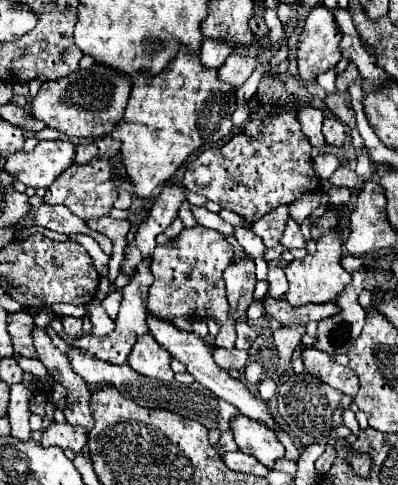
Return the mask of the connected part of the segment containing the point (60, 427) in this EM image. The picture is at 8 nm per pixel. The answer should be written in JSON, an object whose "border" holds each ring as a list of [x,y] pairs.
{"border":[[[50,424],[42,432],[42,446],[60,446],[60,448],[70,448],[74,452],[80,452],[86,446],[86,432],[80,430],[80,426],[72,424]]]}

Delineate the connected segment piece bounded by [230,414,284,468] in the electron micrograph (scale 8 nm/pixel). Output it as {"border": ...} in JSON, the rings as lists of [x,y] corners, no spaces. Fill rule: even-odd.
{"border":[[[238,414],[232,418],[230,428],[234,432],[234,440],[236,440],[238,448],[242,452],[258,458],[264,466],[274,468],[274,462],[284,456],[284,446],[280,444],[276,432],[270,430],[268,426],[256,422],[244,414]]]}

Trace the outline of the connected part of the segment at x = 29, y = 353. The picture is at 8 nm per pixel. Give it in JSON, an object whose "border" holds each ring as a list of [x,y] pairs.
{"border":[[[20,310],[20,312],[8,316],[8,332],[12,336],[14,350],[24,358],[36,358],[36,350],[34,350],[34,342],[32,342],[34,328],[36,328],[34,318],[26,310]]]}

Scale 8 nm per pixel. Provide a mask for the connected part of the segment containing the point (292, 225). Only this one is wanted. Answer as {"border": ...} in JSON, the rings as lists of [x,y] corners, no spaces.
{"border":[[[294,218],[288,220],[280,244],[282,244],[284,248],[302,248],[302,246],[304,246],[304,240],[302,240],[302,236],[300,236],[300,224],[298,224]]]}

